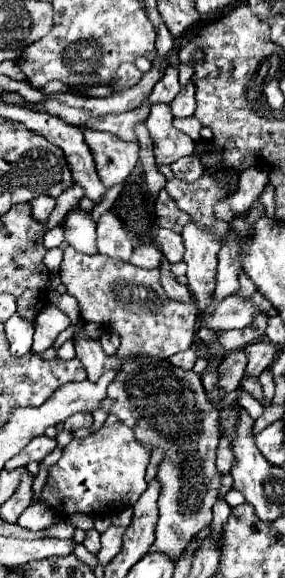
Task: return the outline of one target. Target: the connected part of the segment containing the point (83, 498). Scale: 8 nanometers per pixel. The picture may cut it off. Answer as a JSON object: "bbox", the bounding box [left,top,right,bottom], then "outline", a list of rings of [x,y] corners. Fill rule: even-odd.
{"bbox":[40,421,150,515],"outline":[[[120,421],[102,425],[86,439],[72,439],[64,449],[56,465],[48,469],[48,483],[40,495],[40,501],[50,505],[62,515],[72,513],[106,513],[106,509],[122,509],[134,505],[146,491],[144,473],[150,455],[136,441],[130,427]]]}

